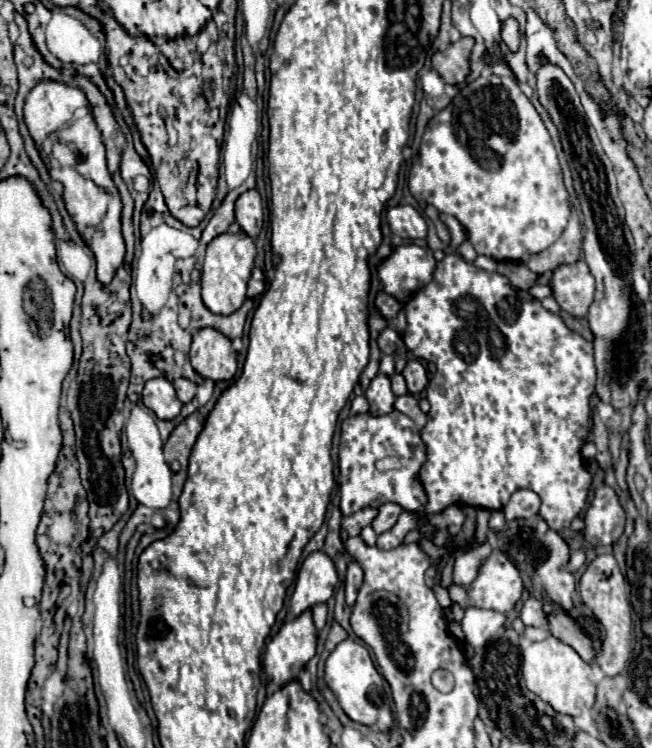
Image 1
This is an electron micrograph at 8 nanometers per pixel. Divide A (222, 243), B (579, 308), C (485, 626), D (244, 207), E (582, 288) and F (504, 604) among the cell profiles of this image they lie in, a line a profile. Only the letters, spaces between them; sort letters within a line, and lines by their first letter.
A
B E
C
D
F

